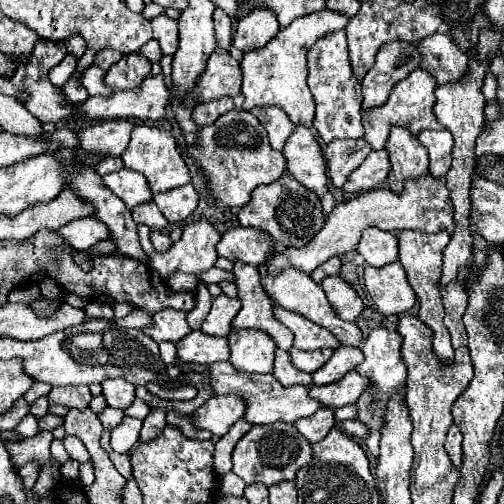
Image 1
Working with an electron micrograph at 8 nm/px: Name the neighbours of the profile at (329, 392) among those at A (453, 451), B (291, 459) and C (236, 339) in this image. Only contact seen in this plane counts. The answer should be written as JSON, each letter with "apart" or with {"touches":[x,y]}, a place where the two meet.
{"A":"apart","B":"apart","C":"apart"}

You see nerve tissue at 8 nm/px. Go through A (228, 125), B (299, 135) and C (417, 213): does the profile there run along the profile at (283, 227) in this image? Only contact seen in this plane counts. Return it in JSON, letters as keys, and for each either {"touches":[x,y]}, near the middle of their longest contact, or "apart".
{"A":{"touches":[259,186]},"B":{"touches":[303,185]},"C":{"touches":[309,242]}}

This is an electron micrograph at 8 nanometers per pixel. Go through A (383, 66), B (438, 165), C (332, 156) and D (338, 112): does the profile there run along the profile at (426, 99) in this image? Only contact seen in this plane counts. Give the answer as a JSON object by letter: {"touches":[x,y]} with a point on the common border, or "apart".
{"A":{"touches":[391,91]},"B":{"touches":[429,129]},"C":{"touches":[368,143]},"D":{"touches":[362,124]}}

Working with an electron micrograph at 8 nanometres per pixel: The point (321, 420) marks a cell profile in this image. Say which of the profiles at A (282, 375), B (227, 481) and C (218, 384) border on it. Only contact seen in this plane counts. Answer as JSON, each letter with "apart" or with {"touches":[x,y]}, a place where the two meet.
{"A":"apart","B":"apart","C":{"touches":[309,415]}}

